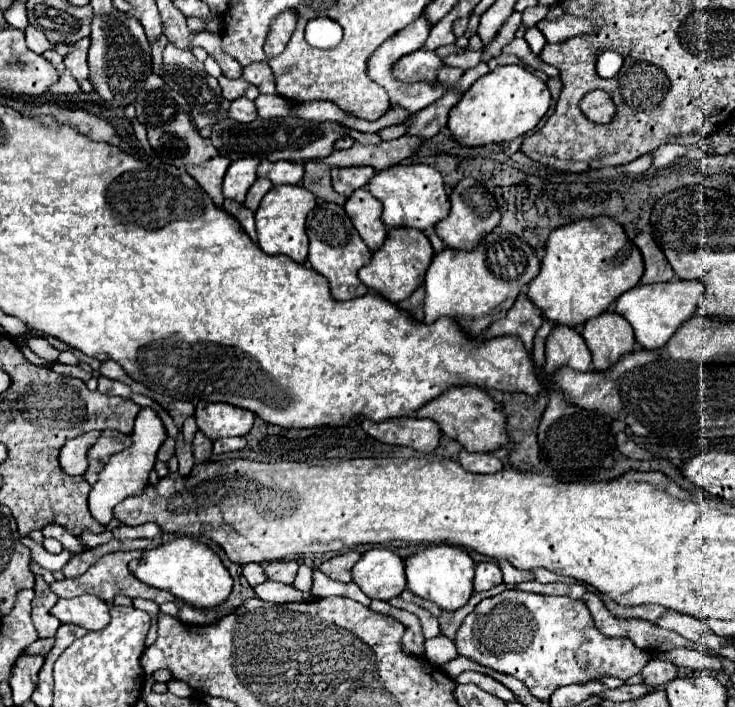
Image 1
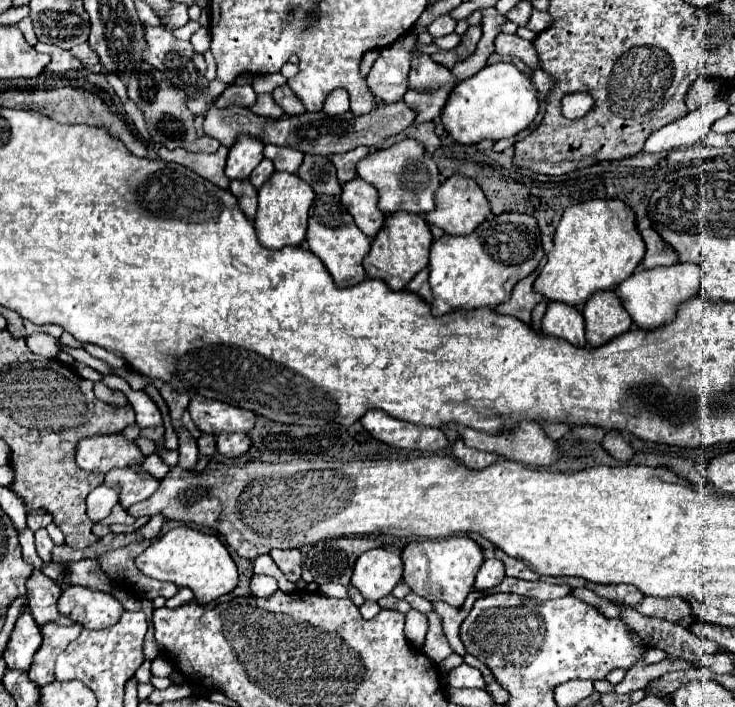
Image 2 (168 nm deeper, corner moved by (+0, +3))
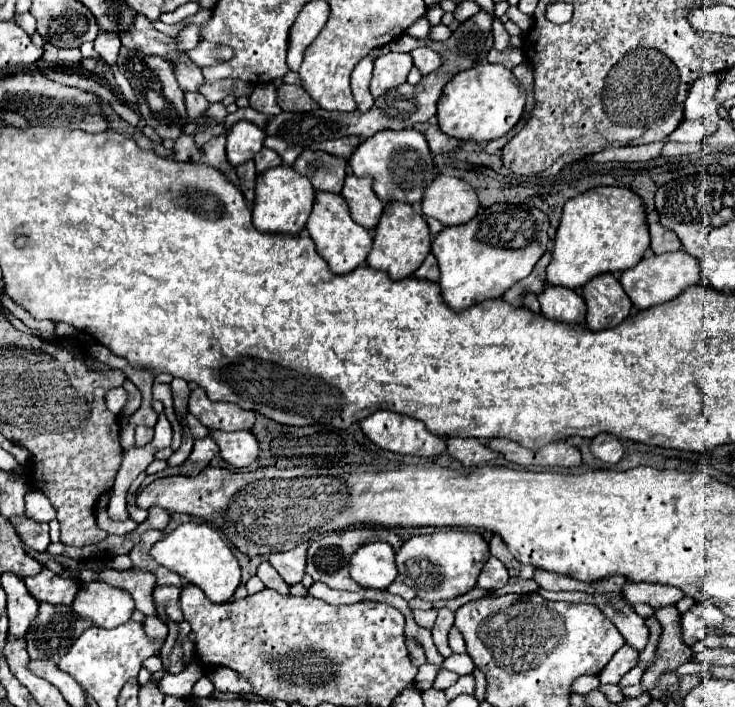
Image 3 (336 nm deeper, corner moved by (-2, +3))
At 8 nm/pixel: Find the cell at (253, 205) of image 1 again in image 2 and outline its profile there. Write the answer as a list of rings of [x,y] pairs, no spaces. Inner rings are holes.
[[[263,159],[261,161],[261,165],[257,165],[255,167],[255,171],[251,173],[251,177],[249,177],[249,181],[251,181],[251,185],[255,187],[255,189],[259,189],[271,175],[273,175],[273,165],[271,165],[271,161],[267,161],[267,159]]]

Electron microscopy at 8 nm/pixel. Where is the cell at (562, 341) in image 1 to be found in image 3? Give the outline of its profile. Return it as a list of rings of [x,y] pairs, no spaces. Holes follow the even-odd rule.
[[[547,285],[539,295],[541,303],[541,313],[547,319],[557,319],[557,321],[567,321],[567,323],[583,323],[585,321],[585,301],[567,287],[557,287],[557,285]]]

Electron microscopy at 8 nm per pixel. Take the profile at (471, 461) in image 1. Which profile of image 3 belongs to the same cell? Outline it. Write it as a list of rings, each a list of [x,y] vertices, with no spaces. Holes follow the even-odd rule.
[[[447,439],[447,451],[453,459],[461,461],[465,467],[481,465],[499,457],[495,451],[485,447],[479,439]]]

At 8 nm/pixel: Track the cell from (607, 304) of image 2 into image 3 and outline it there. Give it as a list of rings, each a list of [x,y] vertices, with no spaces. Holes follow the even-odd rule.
[[[601,273],[587,281],[583,285],[583,299],[587,303],[587,327],[593,331],[619,325],[633,307],[613,273]]]

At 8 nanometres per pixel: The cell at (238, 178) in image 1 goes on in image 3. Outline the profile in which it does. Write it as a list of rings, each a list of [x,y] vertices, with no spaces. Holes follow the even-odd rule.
[[[237,121],[227,131],[227,157],[233,167],[249,161],[263,147],[265,131],[249,121]]]

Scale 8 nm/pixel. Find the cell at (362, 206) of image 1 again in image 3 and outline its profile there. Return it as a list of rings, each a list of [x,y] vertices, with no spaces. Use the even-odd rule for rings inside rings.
[[[347,175],[341,195],[345,197],[345,201],[351,209],[351,217],[359,225],[363,225],[365,229],[375,229],[377,227],[377,221],[383,213],[383,201],[371,189],[371,179],[369,177]]]

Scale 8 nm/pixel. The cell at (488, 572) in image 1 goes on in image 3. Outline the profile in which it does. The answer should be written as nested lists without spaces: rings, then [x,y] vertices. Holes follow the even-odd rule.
[[[489,557],[485,567],[481,569],[481,575],[477,579],[477,587],[481,587],[481,589],[501,589],[507,581],[509,581],[507,567],[497,557]]]

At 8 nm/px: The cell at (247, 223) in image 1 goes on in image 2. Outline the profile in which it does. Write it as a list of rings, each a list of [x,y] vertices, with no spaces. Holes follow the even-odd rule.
[[[233,181],[229,185],[229,191],[237,197],[239,209],[245,213],[249,221],[255,219],[255,209],[257,209],[257,191],[249,181]]]

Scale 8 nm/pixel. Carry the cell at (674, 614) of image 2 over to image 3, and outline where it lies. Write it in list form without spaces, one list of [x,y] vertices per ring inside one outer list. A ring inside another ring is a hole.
[[[625,581],[623,595],[627,603],[647,603],[653,609],[677,603],[679,599],[685,597],[685,593],[681,593],[681,589],[677,587],[669,587],[661,583],[643,583],[643,581],[641,583]]]

